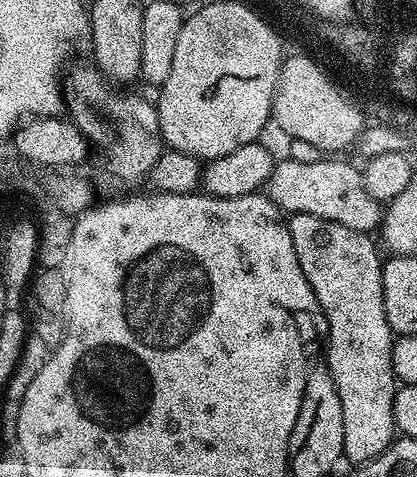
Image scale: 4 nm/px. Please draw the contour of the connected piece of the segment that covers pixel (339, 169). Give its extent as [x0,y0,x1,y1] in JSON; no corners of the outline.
[264,158,383,234]

